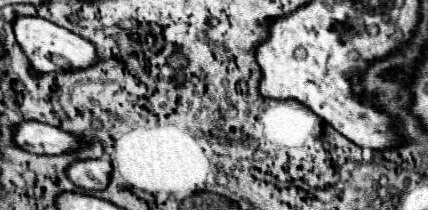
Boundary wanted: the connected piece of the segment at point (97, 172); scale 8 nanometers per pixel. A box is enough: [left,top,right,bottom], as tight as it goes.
[68,156,112,190]

